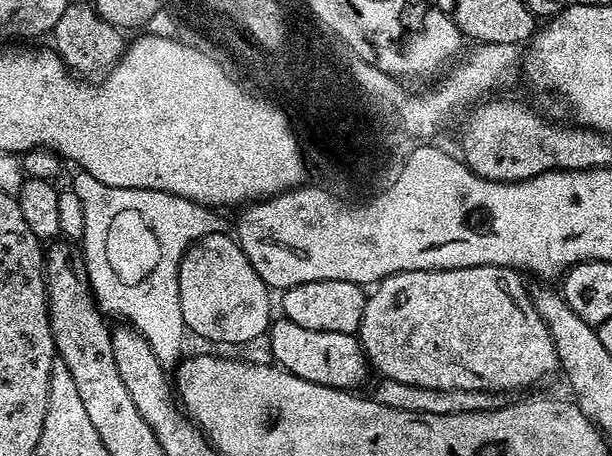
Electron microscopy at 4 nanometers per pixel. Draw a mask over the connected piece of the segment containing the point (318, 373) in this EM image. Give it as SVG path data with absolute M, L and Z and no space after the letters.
M284 315L278 316L267 330L267 342L273 352L272 360L282 369L299 379L326 385L332 389L356 390L357 384L371 373L360 340L354 334L343 331L311 331L311 327L299 327Z

